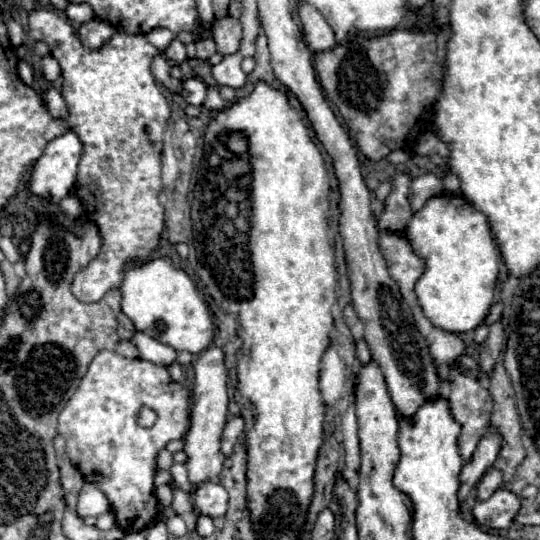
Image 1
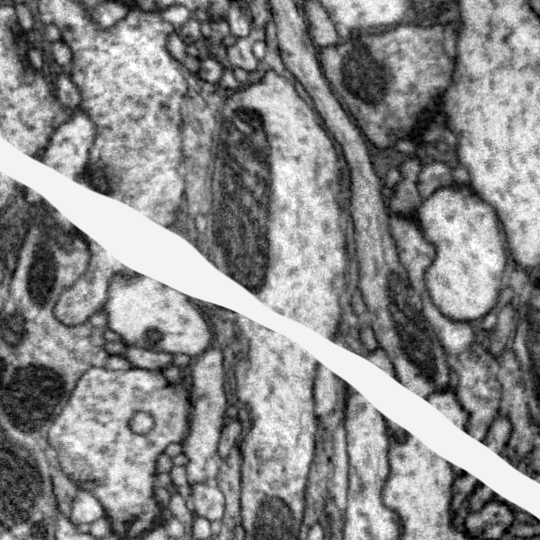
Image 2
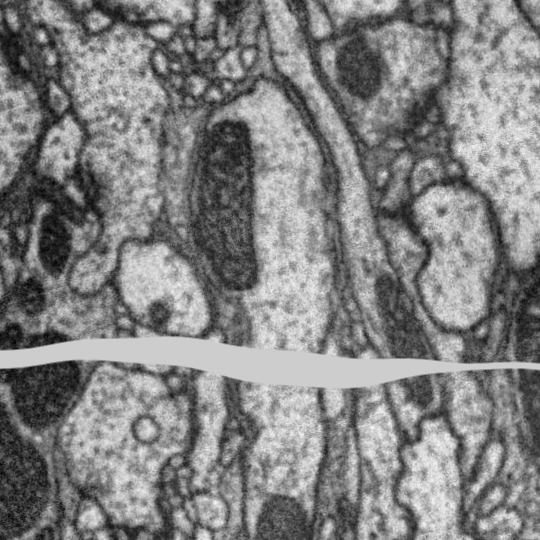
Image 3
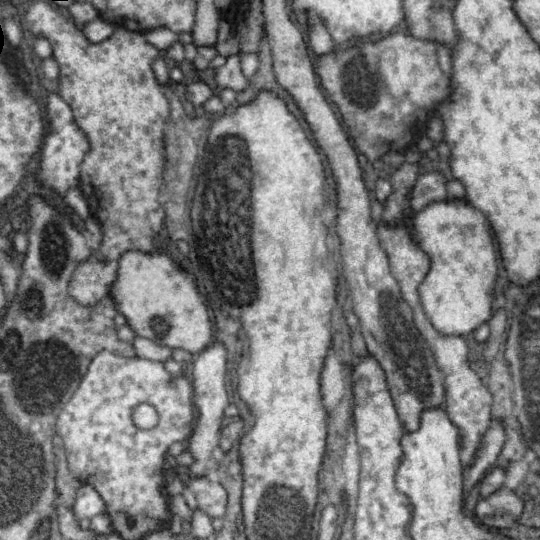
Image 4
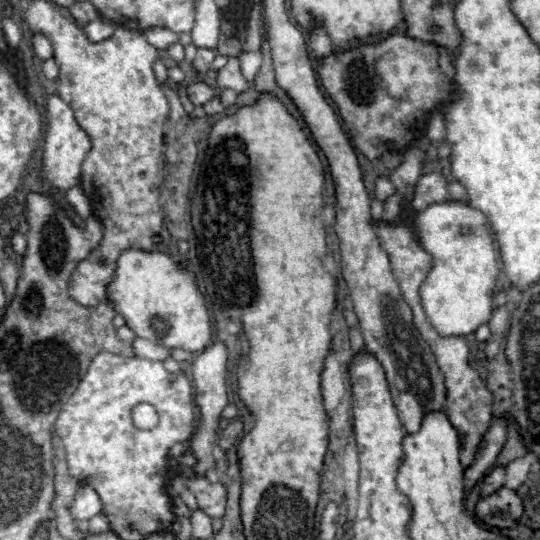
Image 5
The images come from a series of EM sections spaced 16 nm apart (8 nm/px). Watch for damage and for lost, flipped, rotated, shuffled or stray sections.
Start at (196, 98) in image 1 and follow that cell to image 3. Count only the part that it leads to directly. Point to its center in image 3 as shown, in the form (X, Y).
(197, 85)

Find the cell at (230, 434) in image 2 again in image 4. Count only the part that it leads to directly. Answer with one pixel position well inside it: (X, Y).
(231, 433)

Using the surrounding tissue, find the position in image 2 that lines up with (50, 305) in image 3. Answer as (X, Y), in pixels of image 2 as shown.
(33, 338)

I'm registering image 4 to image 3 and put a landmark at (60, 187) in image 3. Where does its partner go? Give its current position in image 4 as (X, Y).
(61, 197)

